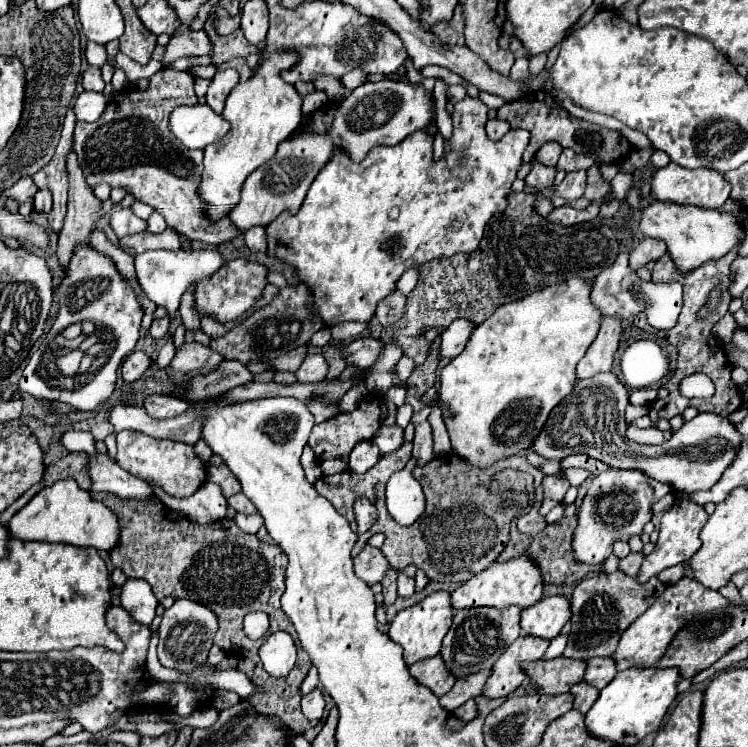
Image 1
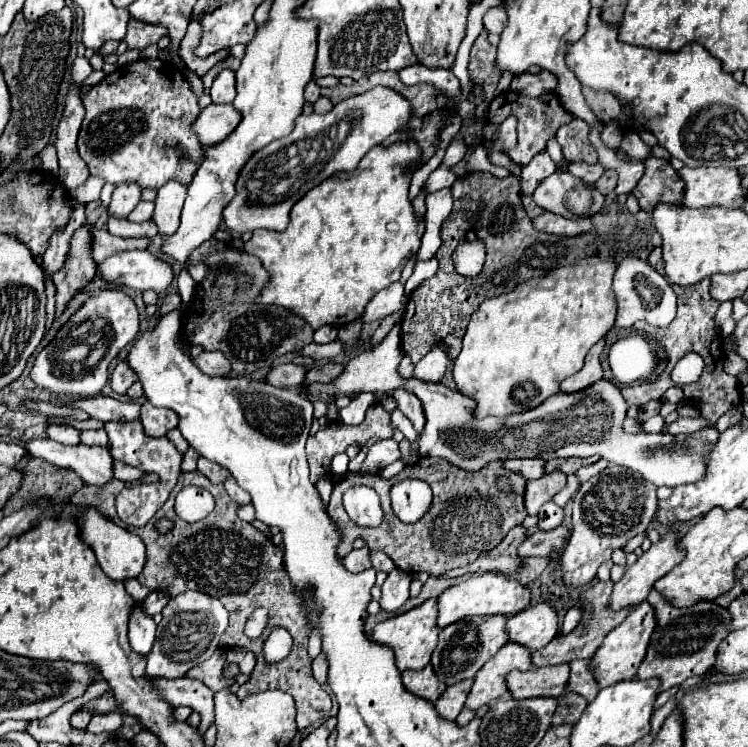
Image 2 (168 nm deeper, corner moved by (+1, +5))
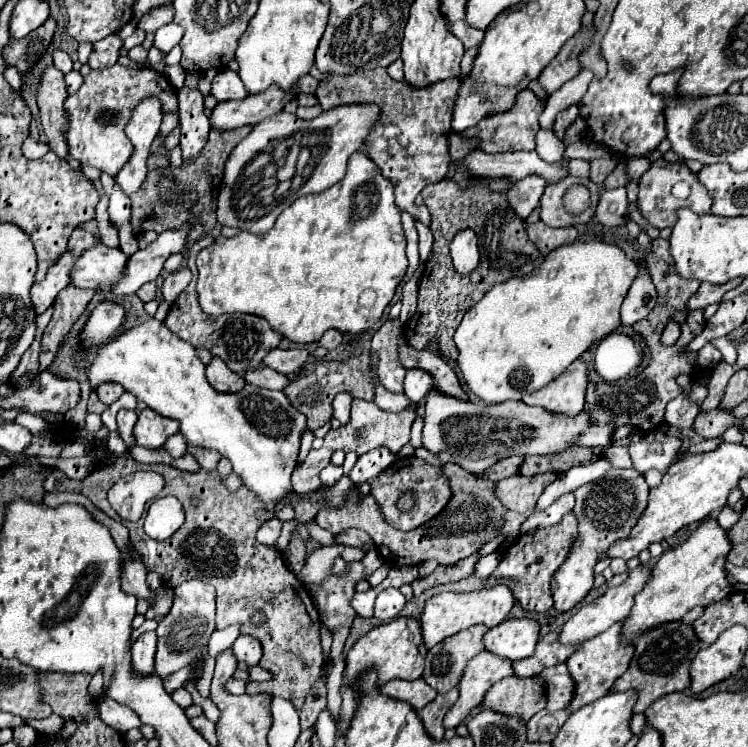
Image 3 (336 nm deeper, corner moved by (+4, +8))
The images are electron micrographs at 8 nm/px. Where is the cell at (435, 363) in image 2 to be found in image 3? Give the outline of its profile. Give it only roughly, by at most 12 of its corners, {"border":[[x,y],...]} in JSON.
{"border":[[409,370],[405,376],[405,396],[419,402],[431,390],[427,372]]}

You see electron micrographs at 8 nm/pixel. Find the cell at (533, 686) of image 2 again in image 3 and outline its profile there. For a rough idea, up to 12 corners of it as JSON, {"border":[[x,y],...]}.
{"border":[[509,676],[493,684],[481,710],[525,724],[543,708],[539,680]]}

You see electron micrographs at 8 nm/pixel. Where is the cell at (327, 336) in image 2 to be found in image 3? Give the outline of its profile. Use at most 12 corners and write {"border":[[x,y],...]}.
{"border":[[337,330],[325,332],[319,346],[335,350],[343,344],[343,334]]}

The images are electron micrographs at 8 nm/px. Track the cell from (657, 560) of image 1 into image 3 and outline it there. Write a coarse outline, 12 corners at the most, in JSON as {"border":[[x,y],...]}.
{"border":[[647,564],[629,580],[585,602],[561,628],[559,642],[579,646],[621,622],[651,574]]}

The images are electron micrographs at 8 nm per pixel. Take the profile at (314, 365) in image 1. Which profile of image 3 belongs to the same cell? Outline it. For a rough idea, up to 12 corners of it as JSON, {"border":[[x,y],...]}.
{"border":[[259,368],[245,372],[245,382],[257,388],[283,390],[287,376]]}

